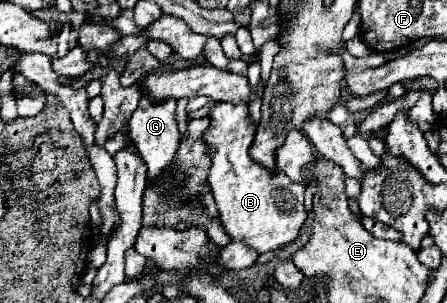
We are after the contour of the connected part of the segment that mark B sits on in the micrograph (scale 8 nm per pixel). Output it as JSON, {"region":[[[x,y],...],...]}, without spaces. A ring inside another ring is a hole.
{"region":[[[247,101],[217,103],[207,117],[211,121],[203,133],[203,141],[207,143],[211,157],[207,183],[217,201],[225,231],[233,241],[245,241],[259,253],[291,245],[307,219],[307,211],[303,207],[305,185],[293,183],[281,171],[269,171],[249,157],[257,125],[251,121]]]}

